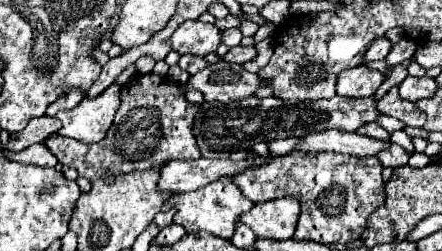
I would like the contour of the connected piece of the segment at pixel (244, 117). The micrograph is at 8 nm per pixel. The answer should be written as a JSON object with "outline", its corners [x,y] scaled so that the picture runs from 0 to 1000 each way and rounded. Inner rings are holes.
{"outline":[[[900,255],[887,295],[857,347],[848,382],[835,390],[776,390],[758,382],[749,398],[713,398],[713,406],[640,406],[631,390],[554,390],[541,406],[459,406],[450,454],[437,486],[437,534],[446,550],[446,582],[459,629],[518,629],[527,606],[559,598],[577,566],[604,566],[622,550],[667,550],[695,526],[726,518],[781,518],[799,526],[830,486],[853,486],[857,438],[853,398],[867,386],[889,343],[903,339],[923,303],[921,271]]]}

